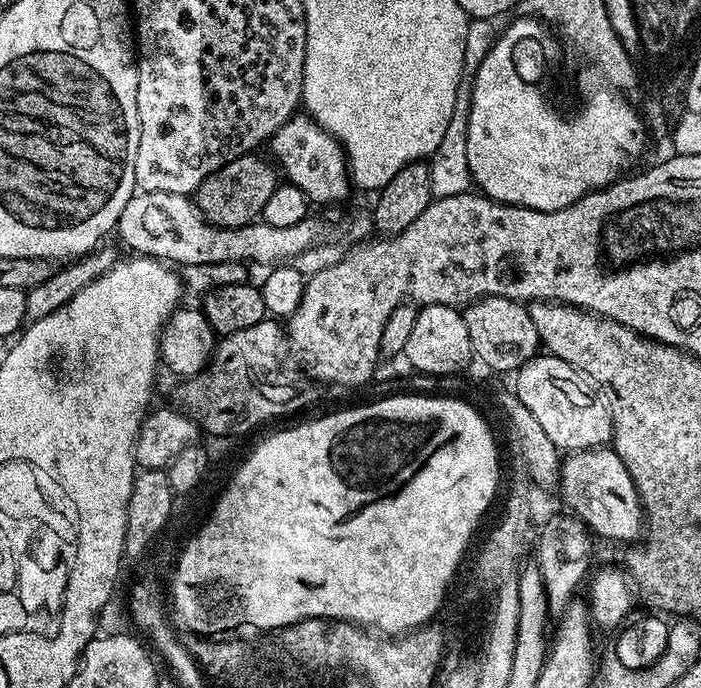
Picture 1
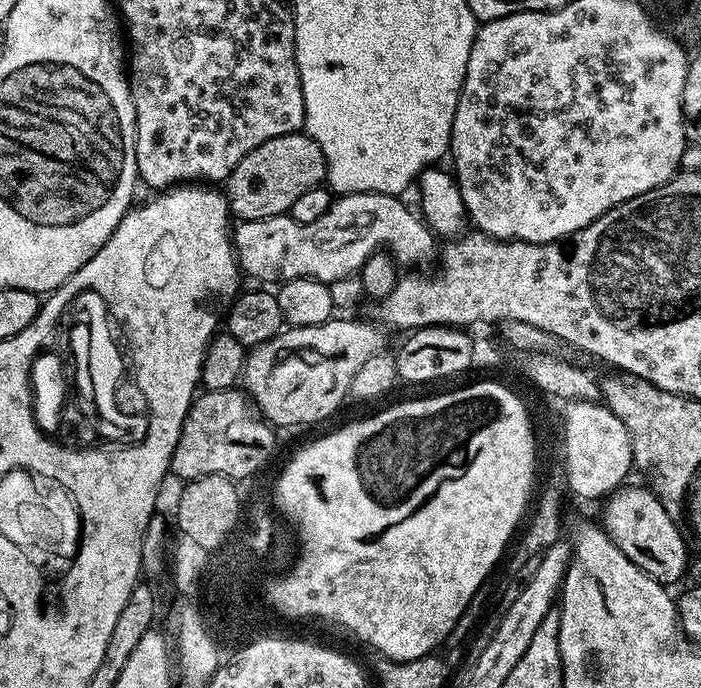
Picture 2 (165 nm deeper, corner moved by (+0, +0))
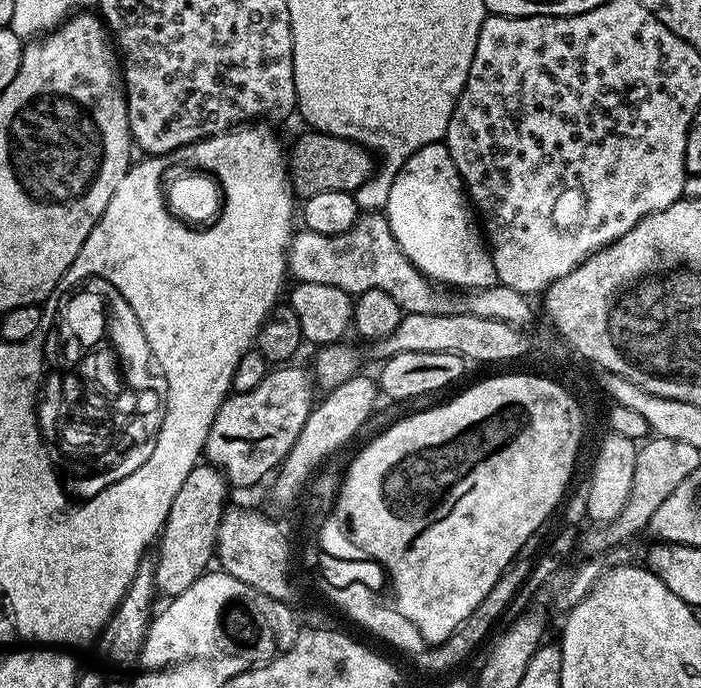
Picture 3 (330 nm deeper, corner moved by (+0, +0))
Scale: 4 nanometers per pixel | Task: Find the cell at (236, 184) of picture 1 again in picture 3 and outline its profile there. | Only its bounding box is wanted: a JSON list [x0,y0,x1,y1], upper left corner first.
[290,130,378,198]

